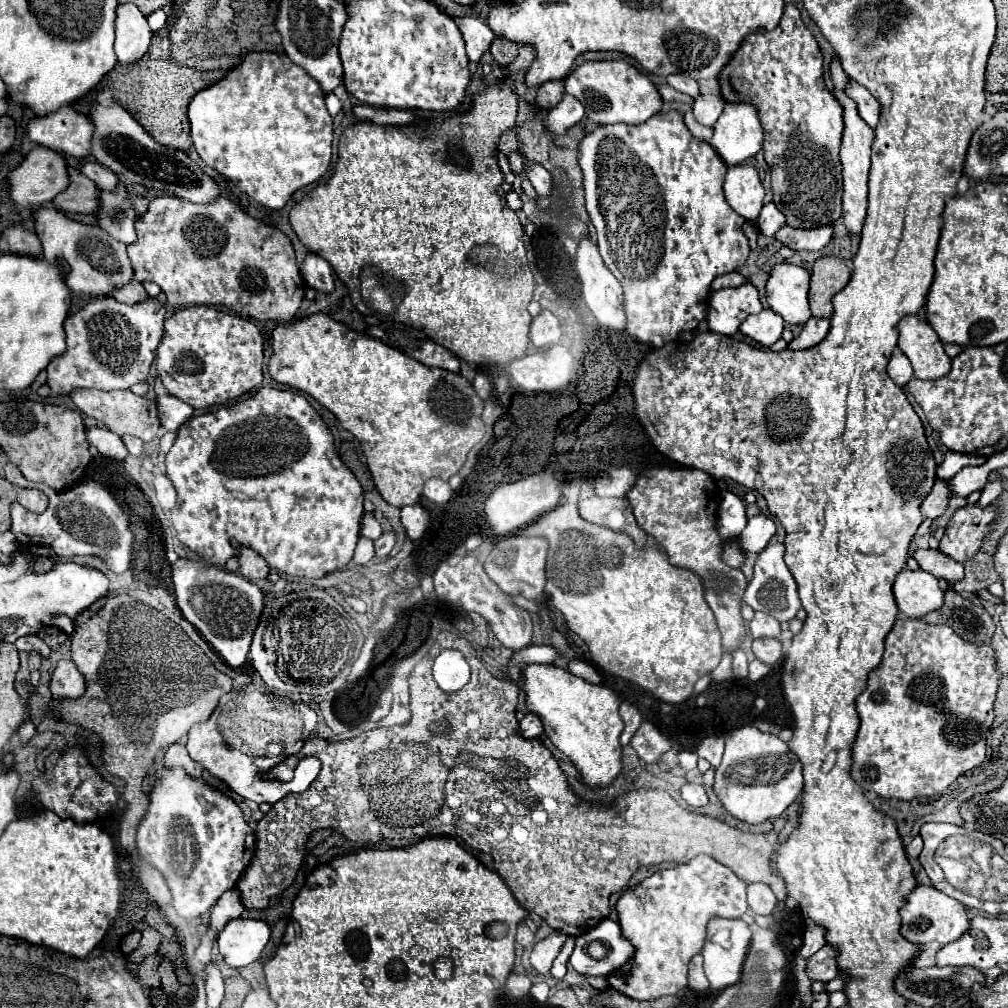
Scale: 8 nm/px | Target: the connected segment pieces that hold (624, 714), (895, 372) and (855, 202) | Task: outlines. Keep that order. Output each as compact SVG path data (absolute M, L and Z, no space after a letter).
M622 703L620 705L620 717L622 717L622 721L624 721L624 731L622 731L622 735L620 735L620 743L622 745L630 745L630 737L636 733L636 729L640 727L640 723L642 723L642 715L640 715L640 711L634 707L634 705L630 705L630 703Z
M896 347L892 357L890 357L890 363L888 363L888 375L890 379L898 385L898 387L904 387L910 379L912 379L912 365L910 365L910 359Z
M838 57L832 59L830 65L830 77L834 83L834 97L844 107L844 135L842 135L842 147L840 147L840 163L842 163L842 179L844 179L844 195L842 195L842 207L844 207L844 225L850 233L860 235L862 223L866 217L866 205L868 205L868 171L870 171L870 145L874 141L874 129L870 129L858 115L856 103L846 95L848 87L848 75L844 73Z

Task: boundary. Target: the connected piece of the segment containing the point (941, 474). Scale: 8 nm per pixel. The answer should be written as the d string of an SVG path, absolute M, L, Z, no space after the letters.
M948 451L944 463L938 465L936 475L938 475L938 479L952 479L960 469L970 467L970 465L984 465L984 463L986 463L986 459L982 459L982 457L960 455L960 453L952 453L952 451Z

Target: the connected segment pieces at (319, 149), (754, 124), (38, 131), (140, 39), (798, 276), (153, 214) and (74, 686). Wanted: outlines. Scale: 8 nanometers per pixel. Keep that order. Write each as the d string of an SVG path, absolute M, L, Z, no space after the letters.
M248 53L222 81L194 95L188 105L188 121L192 143L202 161L268 209L282 209L298 189L318 181L332 159L332 117L326 111L324 91L286 55Z
M726 103L714 125L710 145L726 165L738 165L760 153L764 145L764 127L756 107L748 103Z
M60 107L46 117L28 123L28 137L54 151L64 151L76 159L92 157L92 119L70 107Z
M134 3L118 5L116 9L116 41L114 51L120 63L134 63L144 57L152 39L146 17Z
M778 263L766 281L766 301L790 325L804 325L812 315L808 307L810 271L792 263Z
M156 197L150 201L148 211L136 221L136 233L138 233L138 241L134 245L128 247L128 257L134 265L134 277L136 281L154 281L162 287L162 291L166 293L166 303L172 307L192 307L192 305L220 305L226 307L242 317L248 317L252 321L280 321L280 323L288 323L294 319L294 315L300 309L300 297L304 299L304 281L300 277L300 269L296 265L296 255L292 249L290 239L276 227L264 225L262 221L246 215L236 203L232 203L226 197L220 197L218 201L214 201L212 205L196 205L178 197Z
M58 661L50 681L50 691L56 699L78 699L86 691L86 679L72 661Z

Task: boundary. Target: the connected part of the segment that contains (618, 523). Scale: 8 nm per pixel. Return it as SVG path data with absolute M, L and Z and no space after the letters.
M626 497L582 499L578 505L578 513L582 519L586 519L590 523L602 525L602 527L612 529L612 531L626 533L628 537L632 537L632 541L638 549L642 549L646 543L646 535L636 525L636 519L632 515L632 509L630 509L630 503Z

